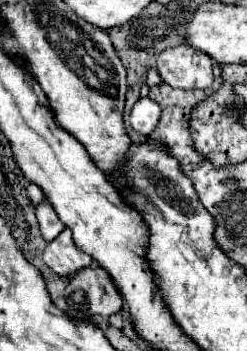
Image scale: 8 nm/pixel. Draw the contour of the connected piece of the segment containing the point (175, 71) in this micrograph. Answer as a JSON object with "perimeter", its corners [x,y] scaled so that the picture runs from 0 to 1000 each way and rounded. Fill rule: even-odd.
{"perimeter":[[[757,125],[676,137],[636,165],[652,228],[700,251],[838,251],[862,234],[862,171]]]}

